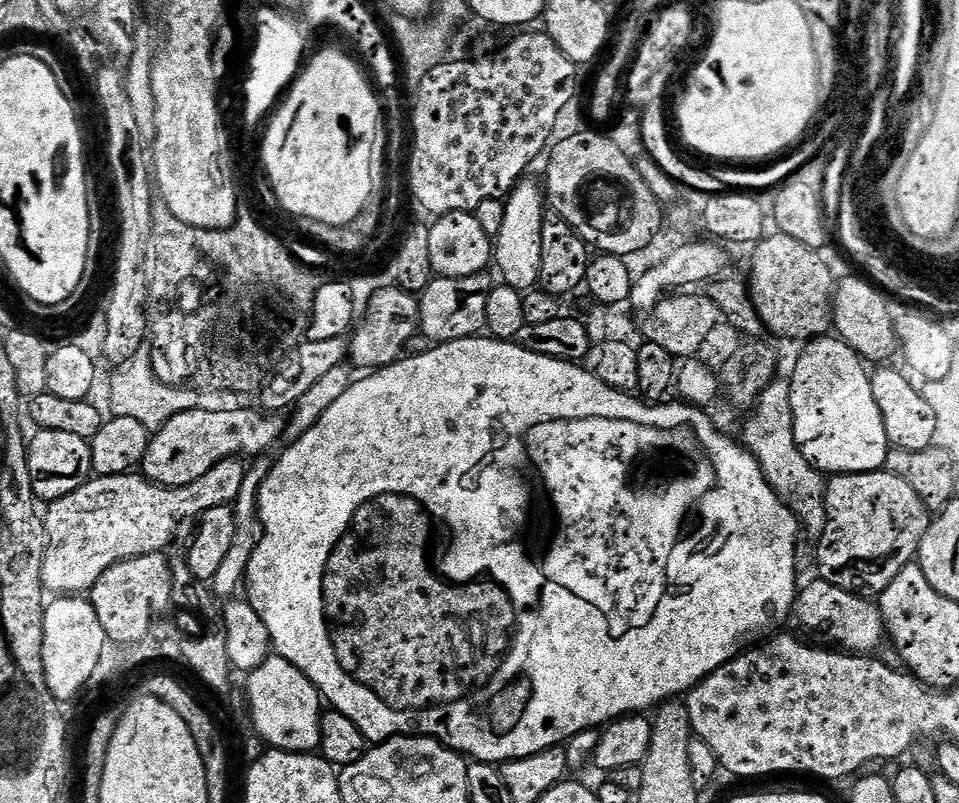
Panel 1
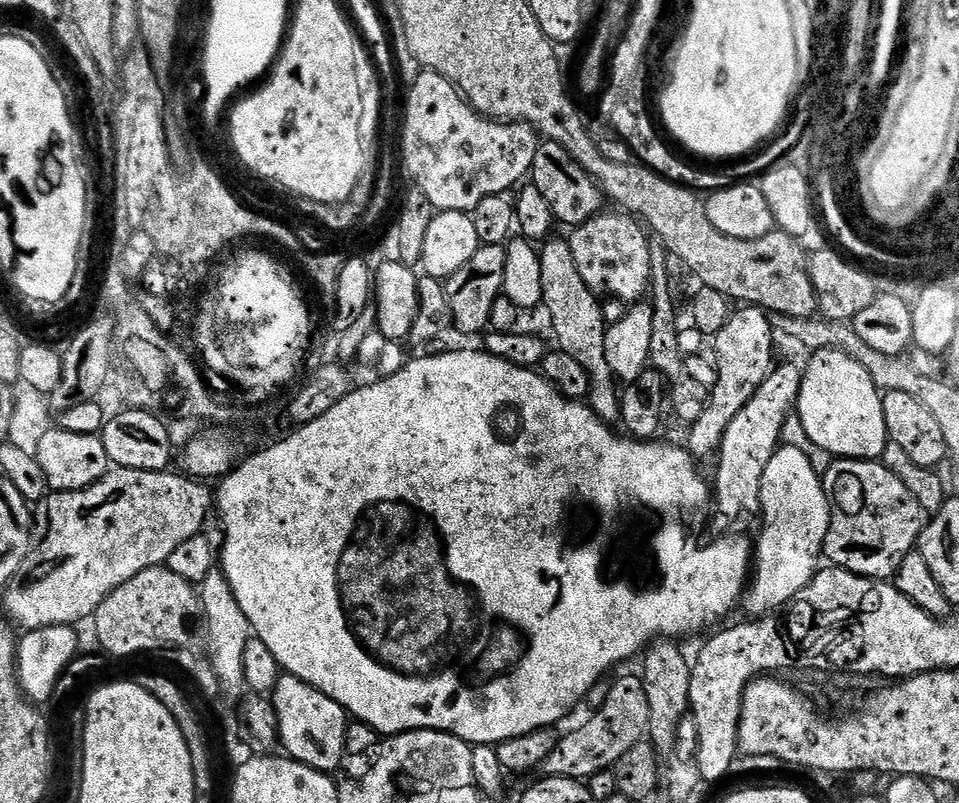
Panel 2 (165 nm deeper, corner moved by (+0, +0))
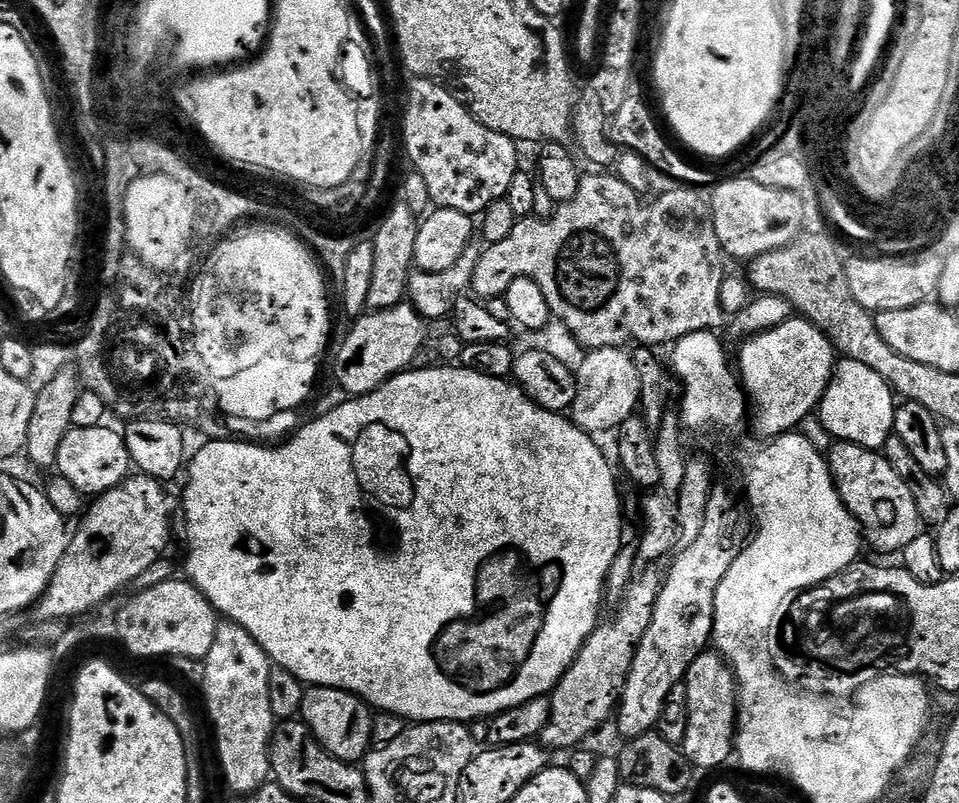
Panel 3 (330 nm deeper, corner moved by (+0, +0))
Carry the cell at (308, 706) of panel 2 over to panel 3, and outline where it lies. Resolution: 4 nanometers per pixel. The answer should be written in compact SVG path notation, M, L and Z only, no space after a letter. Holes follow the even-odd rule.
M305 687L300 716L304 725L314 734L314 738L334 758L347 764L363 761L373 747L372 718L373 709L365 700L358 699L354 694L337 688Z

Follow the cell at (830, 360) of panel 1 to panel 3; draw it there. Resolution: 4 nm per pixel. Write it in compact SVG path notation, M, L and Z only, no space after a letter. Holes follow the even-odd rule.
M844 358L837 363L826 394L820 400L818 415L833 441L880 450L893 435L897 407L898 400L891 386L878 378L870 366Z

